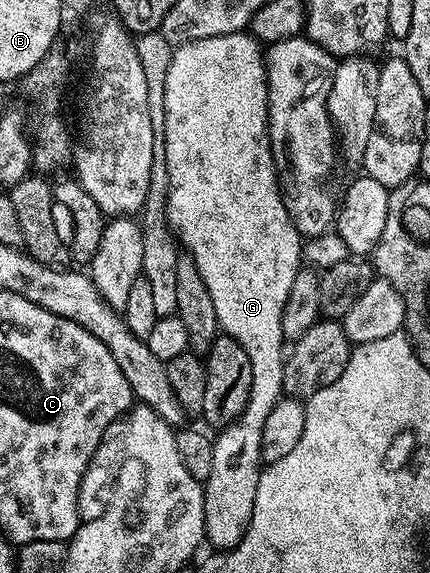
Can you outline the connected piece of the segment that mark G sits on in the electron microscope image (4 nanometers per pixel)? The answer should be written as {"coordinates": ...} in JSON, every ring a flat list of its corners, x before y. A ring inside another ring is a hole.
{"coordinates":[[248,31,232,32,226,36,203,38,190,44,182,44,174,51,171,66,167,70,165,79,165,161,167,162,167,178,169,179,169,193,165,217,175,233,180,247,199,266,199,274,203,274,203,282,207,282,207,290,211,294,211,302,215,302,218,329,224,335,235,338,243,350,247,350,247,358,251,358,253,373,251,374,251,394,245,403,245,409,231,421,226,428,220,429,212,437,213,461,211,474,203,482,205,489,205,538,217,550,232,550,243,538,247,526,251,522,251,514,255,506,255,490,259,490,259,478,263,461,261,459,261,443,263,442,263,426,267,422,267,414,271,414,271,406,283,396,283,370,287,359,287,344,283,334,283,306,287,306,287,294,291,290,291,282,295,282,295,274,302,271,303,261,301,250,303,237,295,230,291,218,287,214,287,206,281,197,281,186,277,182,277,163,273,160,273,151,269,141,269,95,267,94,267,74,265,73,265,57,262,45,256,36]]}

